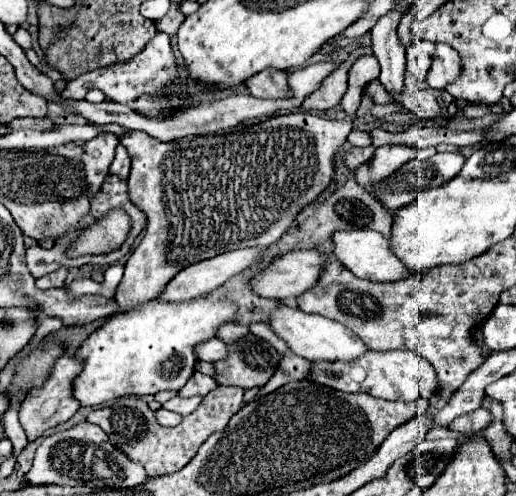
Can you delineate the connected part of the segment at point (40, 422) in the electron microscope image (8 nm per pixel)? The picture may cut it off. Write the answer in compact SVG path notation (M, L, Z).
M71 356L59 358L59 360L55 362L55 366L53 366L53 370L51 370L51 374L49 374L45 386L41 386L39 390L33 390L33 392L23 400L23 404L21 404L21 408L19 408L19 422L21 422L21 426L25 428L29 442L33 442L33 440L37 440L39 436L43 436L45 430L55 428L55 426L67 422L67 420L79 410L79 402L73 398L71 384L73 384L73 378L79 374L81 366L83 366L83 364L81 364L79 360L75 360L75 358L71 358Z

